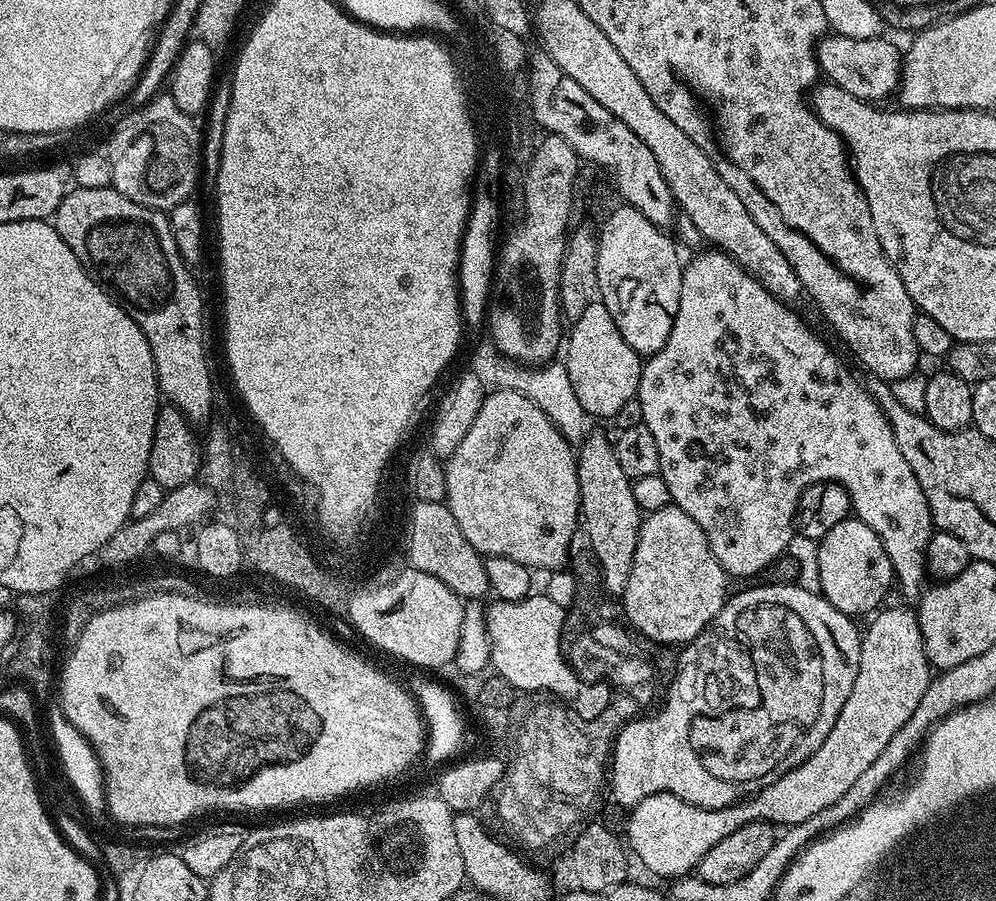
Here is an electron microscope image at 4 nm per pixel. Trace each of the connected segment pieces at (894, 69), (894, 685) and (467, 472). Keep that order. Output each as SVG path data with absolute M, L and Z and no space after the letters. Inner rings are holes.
M835 34L825 35L816 45L816 62L821 73L831 83L837 84L846 94L869 102L884 102L888 95L900 87L902 71L902 52L890 41L880 36L874 38L846 38ZM828 75L828 76L827 76Z
M881 607L867 621L868 629L865 627L860 637L858 674L850 698L842 702L842 710L830 734L826 734L822 746L818 746L810 758L782 774L782 778L770 782L770 786L745 795L726 808L694 806L674 794L659 792L642 798L642 802L630 809L626 844L646 871L665 876L668 882L695 873L704 855L743 824L755 820L773 826L806 822L806 818L822 814L826 806L834 806L834 802L838 802L838 798L858 782L878 754L890 746L890 738L910 722L934 675L915 611L911 607L888 607Z
M501 387L500 392L489 391L482 402L482 410L478 410L478 418L474 418L474 426L466 430L466 438L462 438L458 450L454 450L452 456L447 457L446 471L446 505L452 511L454 518L457 520L459 530L466 536L467 542L484 558L489 556L501 556L502 558L514 558L514 562L527 564L533 570L539 568L548 568L547 570L560 570L569 563L572 548L572 535L578 532L580 519L580 491L578 490L578 470L576 469L576 452L573 445L566 439L561 432L526 398L526 394L515 392L513 388Z

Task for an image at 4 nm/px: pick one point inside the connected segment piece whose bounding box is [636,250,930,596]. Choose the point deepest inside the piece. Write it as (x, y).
(748, 405)

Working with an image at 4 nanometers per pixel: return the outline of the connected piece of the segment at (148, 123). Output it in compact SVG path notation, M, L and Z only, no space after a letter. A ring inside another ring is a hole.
M158 94L141 108L125 111L111 129L112 141L108 144L106 155L110 174L111 187L131 201L156 208L163 212L171 211L173 206L185 203L198 187L202 173L202 136L196 133L197 121L186 115L174 102L170 94Z

